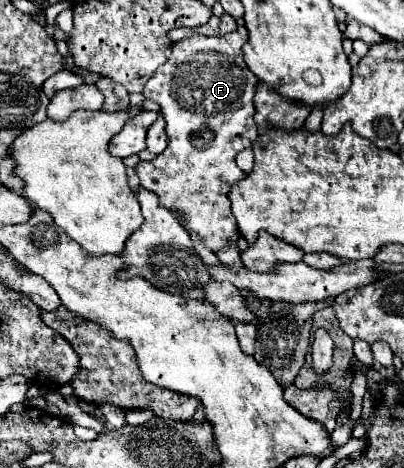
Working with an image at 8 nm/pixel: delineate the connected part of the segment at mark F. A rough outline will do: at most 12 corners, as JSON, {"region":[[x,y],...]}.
{"region":[[248,31],[194,35],[148,79],[168,147],[136,173],[208,249],[258,137]]}

